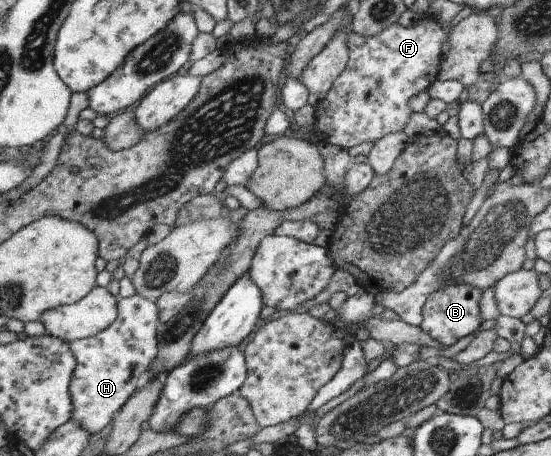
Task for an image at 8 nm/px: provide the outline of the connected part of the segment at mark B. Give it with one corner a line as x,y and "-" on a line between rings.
447,283
442,289
430,294
421,327
431,338
438,340
445,347
453,346
460,340
468,341
472,336
480,333
483,317
479,311
479,300
482,290
469,283

